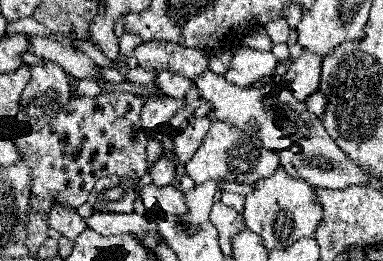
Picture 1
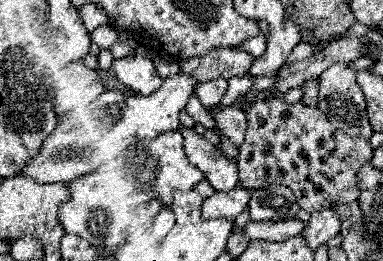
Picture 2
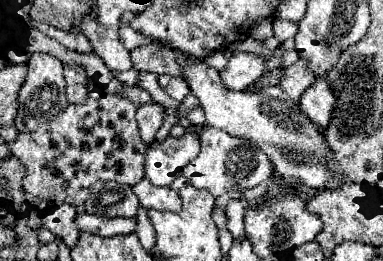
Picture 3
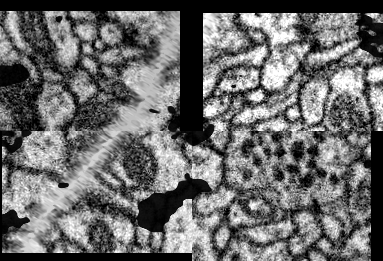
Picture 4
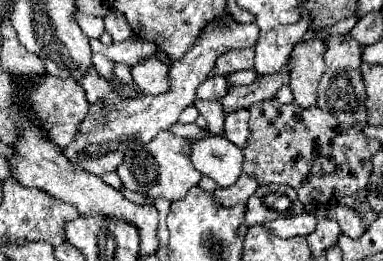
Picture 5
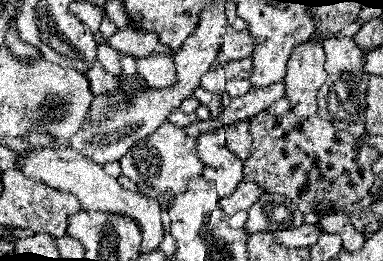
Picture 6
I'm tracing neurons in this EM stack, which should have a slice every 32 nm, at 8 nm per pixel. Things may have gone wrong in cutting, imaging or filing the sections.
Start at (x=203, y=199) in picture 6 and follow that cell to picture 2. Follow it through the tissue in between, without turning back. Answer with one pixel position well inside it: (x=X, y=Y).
(x=189, y=249)

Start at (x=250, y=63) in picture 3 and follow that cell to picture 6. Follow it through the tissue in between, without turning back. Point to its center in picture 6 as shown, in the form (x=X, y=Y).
(x=157, y=70)

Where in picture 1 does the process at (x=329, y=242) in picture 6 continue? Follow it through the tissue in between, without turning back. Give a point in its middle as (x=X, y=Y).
(x=69, y=223)

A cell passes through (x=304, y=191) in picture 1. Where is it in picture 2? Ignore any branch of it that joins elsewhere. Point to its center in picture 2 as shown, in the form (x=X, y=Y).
(x=100, y=209)

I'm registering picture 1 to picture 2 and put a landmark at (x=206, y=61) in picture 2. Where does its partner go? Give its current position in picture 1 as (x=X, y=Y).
(x=179, y=55)

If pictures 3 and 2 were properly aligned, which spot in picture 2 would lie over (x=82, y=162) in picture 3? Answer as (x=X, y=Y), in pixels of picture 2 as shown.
(x=303, y=168)

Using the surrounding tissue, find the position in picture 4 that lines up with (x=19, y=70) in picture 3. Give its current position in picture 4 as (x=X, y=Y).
(x=370, y=89)

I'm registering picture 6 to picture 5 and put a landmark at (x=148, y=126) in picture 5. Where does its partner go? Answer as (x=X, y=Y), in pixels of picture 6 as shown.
(x=149, y=117)

